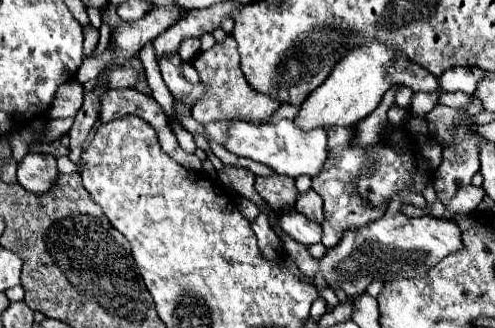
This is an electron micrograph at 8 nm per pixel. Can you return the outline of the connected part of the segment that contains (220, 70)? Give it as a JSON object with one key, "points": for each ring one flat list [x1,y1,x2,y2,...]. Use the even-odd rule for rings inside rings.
{"points":[[228,36,222,42,216,42,214,48,200,52,192,60,192,66,200,74,200,82,206,84,206,94,202,96,202,100,198,100,198,104,192,106,192,116,200,124,220,122,220,120,252,120,252,122,268,120,278,110,276,100,272,100,266,94,260,94,248,86,248,82,240,70,240,56,238,56,238,48,236,48,236,40,232,36]]}

